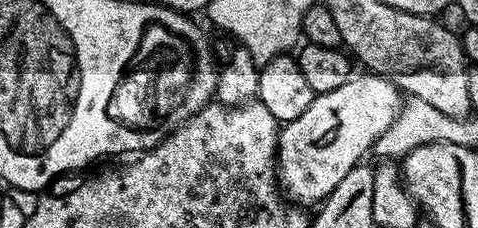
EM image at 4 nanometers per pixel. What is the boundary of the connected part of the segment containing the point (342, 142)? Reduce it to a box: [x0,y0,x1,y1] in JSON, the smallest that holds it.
[277,73,404,205]

